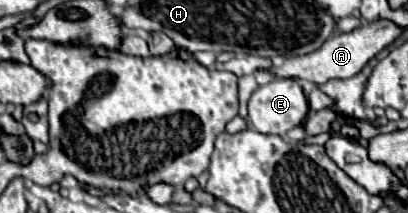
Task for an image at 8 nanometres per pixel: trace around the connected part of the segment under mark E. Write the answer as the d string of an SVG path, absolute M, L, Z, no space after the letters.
M273 79L267 85L257 87L257 91L249 99L251 127L261 133L271 133L279 137L285 137L289 129L301 125L303 119L307 117L307 111L309 111L307 99L303 95L301 85L295 79Z

